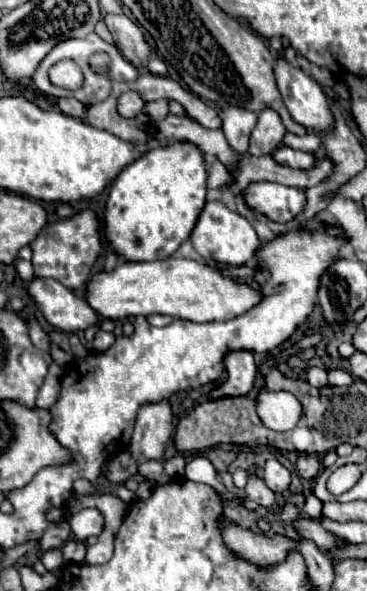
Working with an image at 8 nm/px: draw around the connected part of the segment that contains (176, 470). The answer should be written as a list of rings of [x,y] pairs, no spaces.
[[[176,454],[170,459],[165,460],[163,466],[166,474],[170,477],[175,475],[184,475],[184,470],[186,466],[186,461],[182,454]]]

